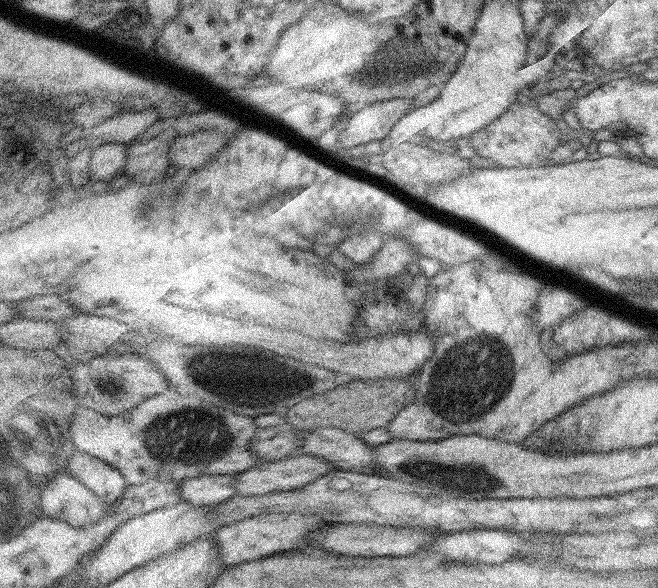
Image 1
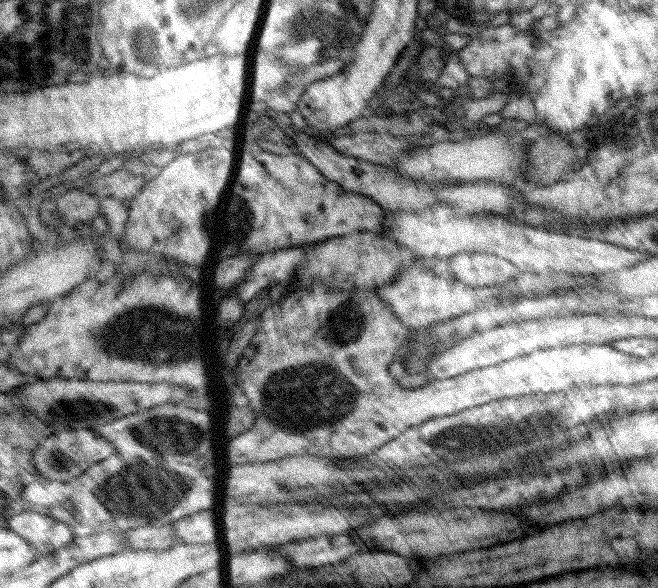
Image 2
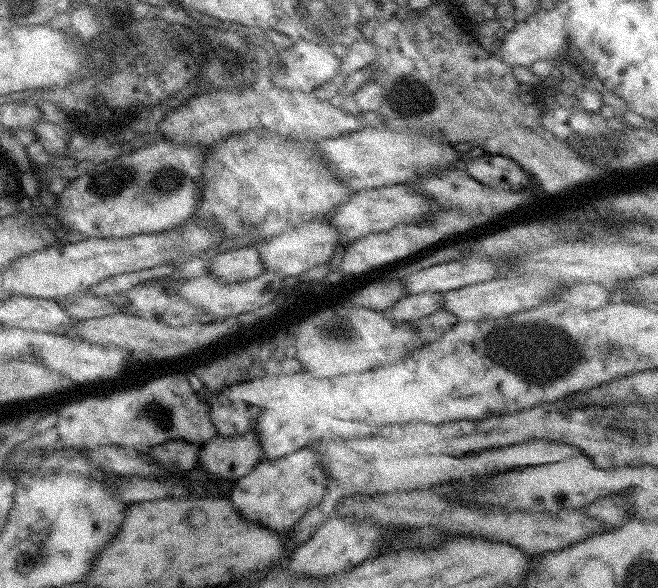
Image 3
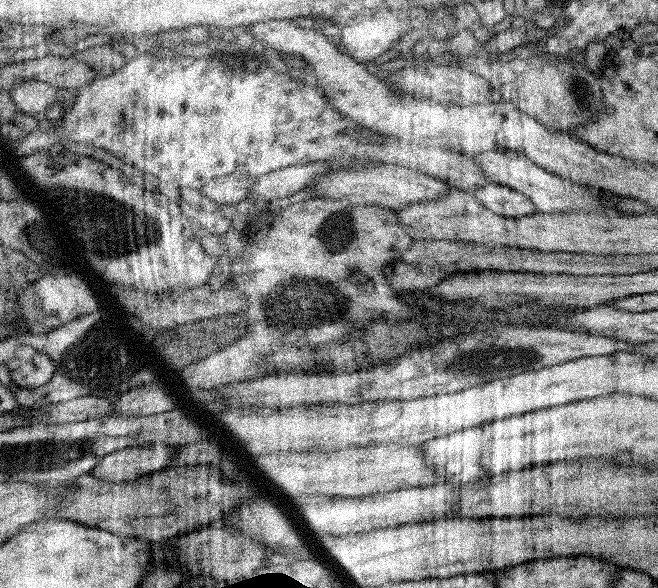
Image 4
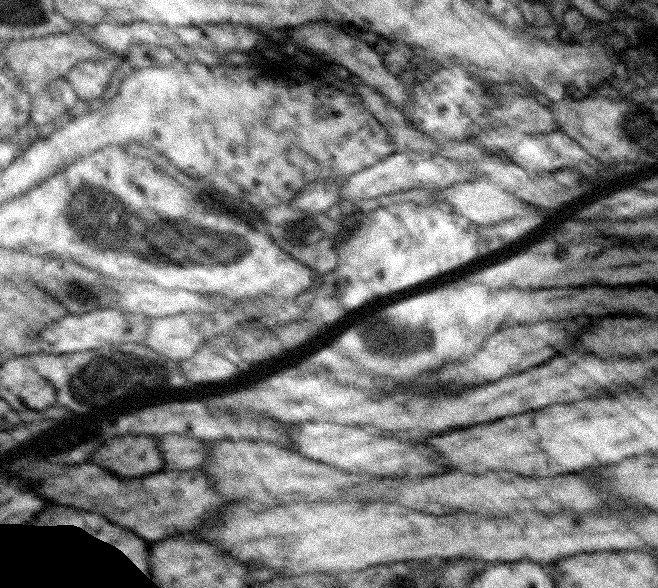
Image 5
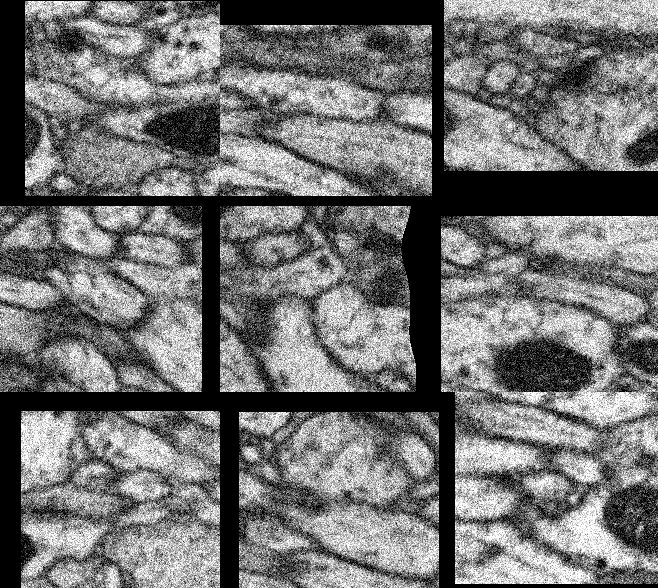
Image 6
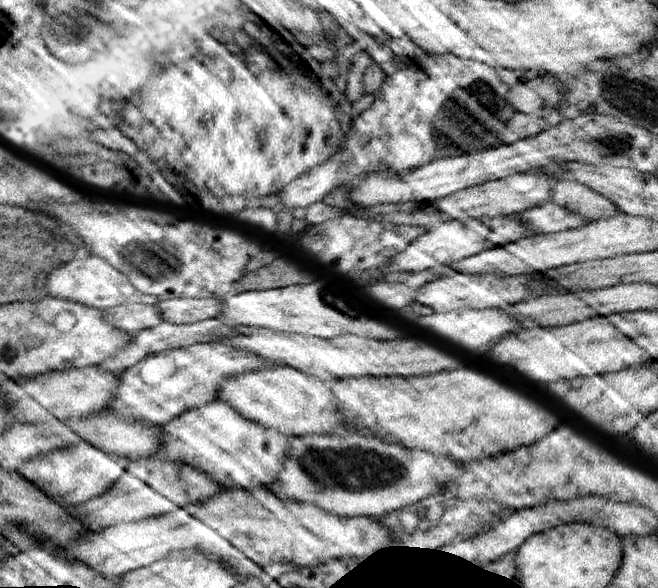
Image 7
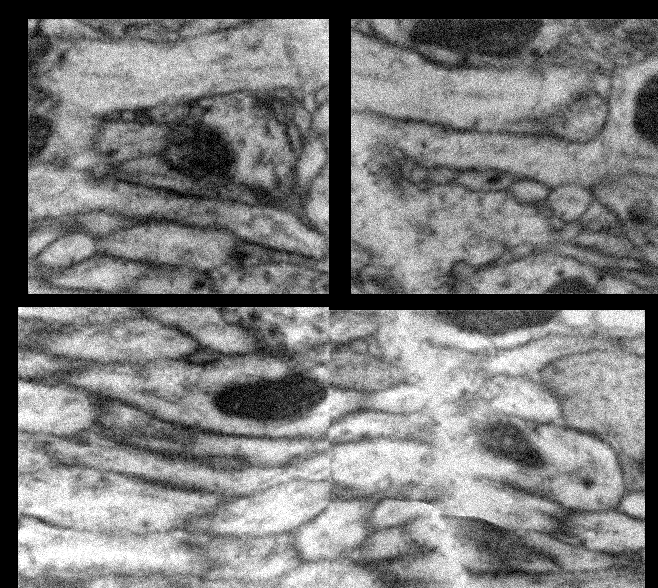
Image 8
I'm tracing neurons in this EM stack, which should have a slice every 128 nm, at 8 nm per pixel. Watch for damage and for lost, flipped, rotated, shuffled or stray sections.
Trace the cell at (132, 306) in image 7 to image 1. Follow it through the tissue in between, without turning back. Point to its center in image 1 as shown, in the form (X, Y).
(353, 455)

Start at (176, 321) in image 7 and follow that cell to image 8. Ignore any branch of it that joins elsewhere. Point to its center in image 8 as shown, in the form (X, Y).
(404, 398)

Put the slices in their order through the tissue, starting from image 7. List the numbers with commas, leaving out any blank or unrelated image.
7, 8, 5, 4, 2, 1, 6, 3

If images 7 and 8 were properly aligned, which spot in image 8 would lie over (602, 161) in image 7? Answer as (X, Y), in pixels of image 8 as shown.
(41, 213)

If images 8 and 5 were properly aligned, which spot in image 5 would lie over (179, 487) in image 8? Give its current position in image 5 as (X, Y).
(438, 431)

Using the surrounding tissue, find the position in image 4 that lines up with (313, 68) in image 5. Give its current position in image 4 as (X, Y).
(269, 61)

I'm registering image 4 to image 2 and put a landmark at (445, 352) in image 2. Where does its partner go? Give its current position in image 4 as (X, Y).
(440, 269)

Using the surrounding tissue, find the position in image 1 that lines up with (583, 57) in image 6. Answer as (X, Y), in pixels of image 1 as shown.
(23, 129)

